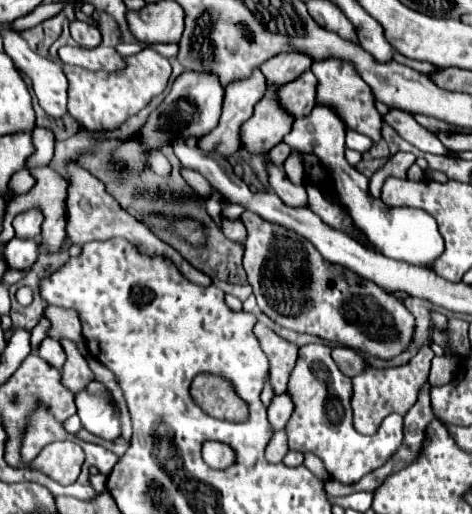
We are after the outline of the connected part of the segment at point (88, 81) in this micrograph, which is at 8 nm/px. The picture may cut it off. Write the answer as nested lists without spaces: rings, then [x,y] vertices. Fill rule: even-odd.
[[[143,49],[141,53],[127,57],[127,67],[123,71],[113,73],[91,73],[87,69],[61,65],[67,79],[69,79],[69,103],[67,111],[85,127],[91,131],[101,129],[115,129],[131,115],[137,115],[147,103],[163,93],[167,87],[171,65],[165,57],[161,57],[153,49]]]

